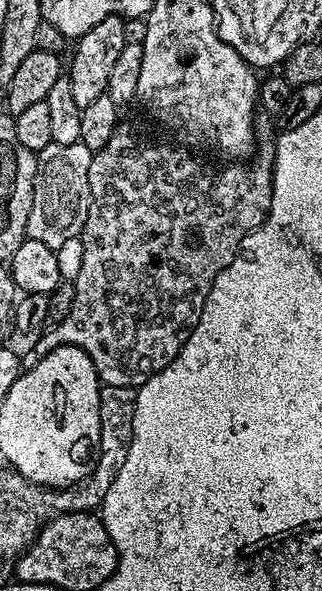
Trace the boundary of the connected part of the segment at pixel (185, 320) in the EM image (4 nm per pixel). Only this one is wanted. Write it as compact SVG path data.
M258 111L255 116L255 151L251 159L248 162L226 163L229 164L226 168L204 168L199 161L192 160L191 157L184 156L183 153L176 152L165 144L148 144L147 141L140 140L135 133L125 130L118 130L111 138L111 142L103 146L103 150L93 153L89 167L89 213L85 229L79 237L81 265L77 268L77 281L73 284L73 305L70 306L69 313L53 329L50 327L36 337L38 340L30 346L29 353L21 356L22 369L35 366L44 356L51 354L51 350L66 346L83 350L87 358L91 358L91 366L95 366L97 379L106 388L123 386L136 390L159 370L166 368L177 357L179 350L183 350L187 338L191 338L191 334L197 329L197 323L203 314L203 306L207 302L207 294L217 275L235 258L245 237L254 232L269 216L273 193L273 160L277 154L273 124L275 124L274 117L265 111Z

